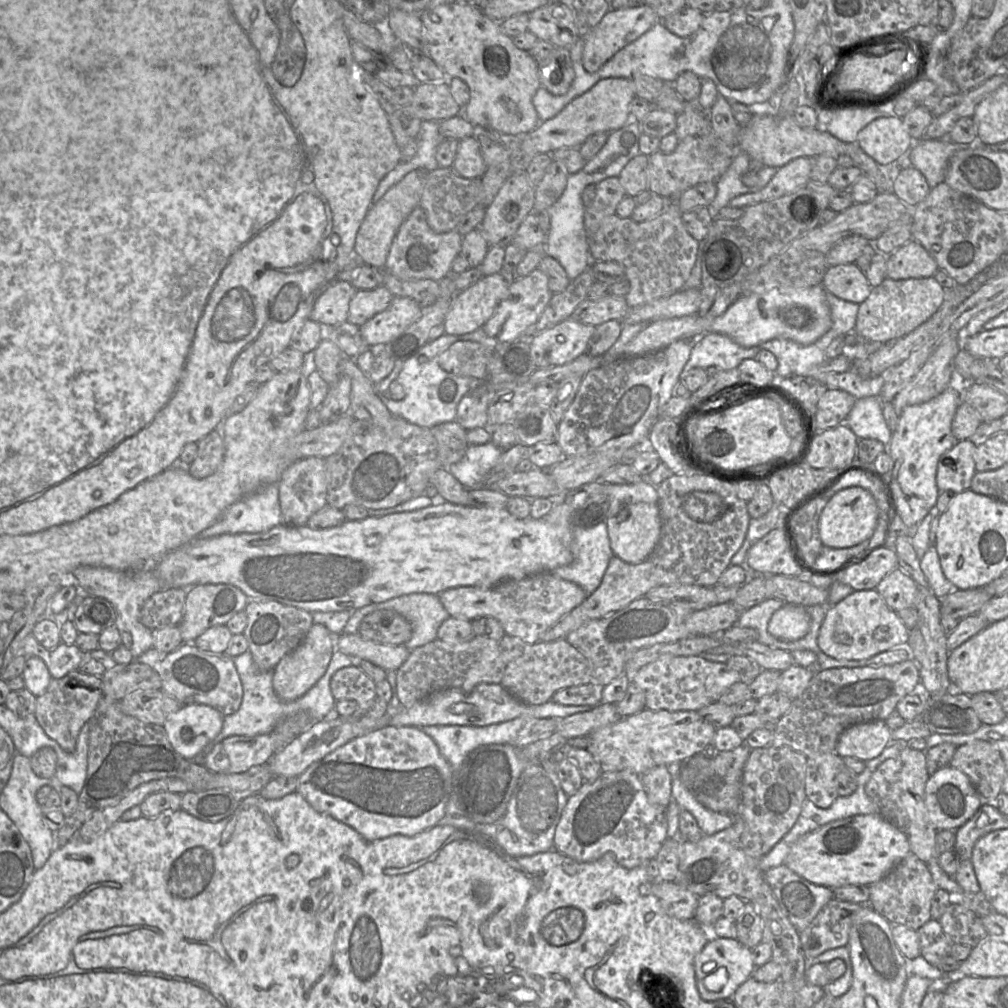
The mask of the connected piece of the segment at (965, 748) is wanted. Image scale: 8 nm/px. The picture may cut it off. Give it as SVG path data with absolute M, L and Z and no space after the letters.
M975 740L958 746L949 765L970 779L983 801L994 800L1002 792L1006 766L990 742Z

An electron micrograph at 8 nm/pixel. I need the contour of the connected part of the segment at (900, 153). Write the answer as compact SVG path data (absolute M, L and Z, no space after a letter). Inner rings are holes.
M896 115L870 122L858 133L856 142L881 167L904 160L915 143L903 119Z

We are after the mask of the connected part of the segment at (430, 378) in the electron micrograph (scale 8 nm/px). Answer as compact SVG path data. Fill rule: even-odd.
M482 328L462 335L443 334L434 341L427 342L417 354L408 358L397 376L398 382L404 387L406 396L402 400L393 400L387 394L379 394L382 402L394 417L400 417L406 421L421 427L431 428L435 425L452 422L457 418L457 406L463 396L469 393L477 384L485 381L478 381L472 377L461 376L443 370L438 363L438 356L448 349L453 343L460 340L469 340L482 344L489 349L496 349L499 343L497 339L488 336ZM451 379L457 386L455 397L450 402L445 402L440 397L440 386L446 380Z

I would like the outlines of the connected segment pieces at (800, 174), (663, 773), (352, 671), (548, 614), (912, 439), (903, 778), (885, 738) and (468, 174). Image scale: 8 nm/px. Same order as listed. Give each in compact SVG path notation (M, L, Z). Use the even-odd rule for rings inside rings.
M798 157L777 169L770 182L762 189L734 197L729 206L747 208L791 194L811 180L813 158Z
M667 765L651 768L641 775L648 800L651 804L665 810L672 800L672 777Z
M357 665L341 668L334 673L330 689L336 701L356 701L359 712L369 712L373 700L377 697L376 682Z
M540 572L520 580L509 579L488 588L473 586L450 588L438 595L450 616L469 621L482 616L494 617L501 623L506 634L520 638L525 644L533 644L539 641L542 633L581 604L588 596L581 586L559 578L552 572Z
M962 384L952 385L927 403L903 409L890 444L886 446L885 452L893 460L893 469L888 476L891 490L898 515L909 528L909 533L935 507L939 495L936 484L938 462L958 442L952 434L952 422L961 403L961 387Z
M906 747L896 757L880 764L865 787L868 797L878 806L879 814L907 836L911 853L925 863L938 858L938 830L931 822L925 805L925 787L929 776L925 751Z
M884 720L854 724L838 738L835 753L840 757L855 757L865 762L879 756L889 745L892 731Z
M475 136L466 137L459 141L452 168L464 178L480 179L484 175L487 165Z

